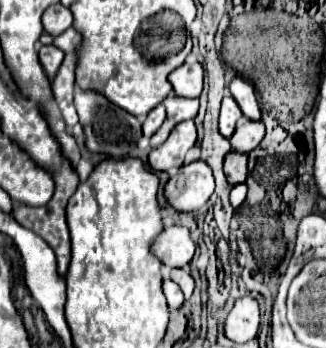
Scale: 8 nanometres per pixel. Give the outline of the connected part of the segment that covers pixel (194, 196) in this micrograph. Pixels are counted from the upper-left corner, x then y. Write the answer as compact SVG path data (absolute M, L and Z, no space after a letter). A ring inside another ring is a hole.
M204 160L184 164L164 186L166 202L178 212L200 210L214 192L214 176Z

